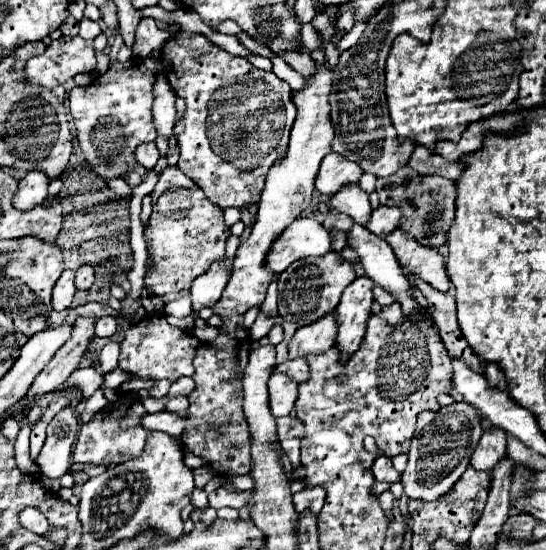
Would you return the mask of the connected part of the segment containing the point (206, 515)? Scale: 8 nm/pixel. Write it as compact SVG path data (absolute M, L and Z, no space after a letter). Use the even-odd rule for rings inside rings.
M207 507L205 511L199 511L199 509L195 509L193 513L191 513L191 519L193 521L203 521L203 523L213 523L215 519L217 519L217 515L215 515L215 509L211 509L211 507Z

